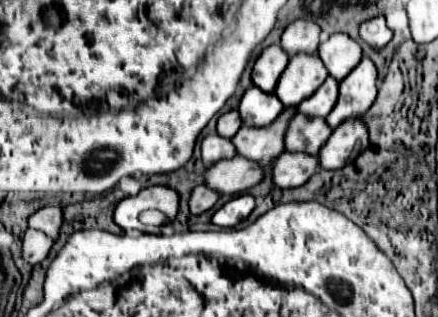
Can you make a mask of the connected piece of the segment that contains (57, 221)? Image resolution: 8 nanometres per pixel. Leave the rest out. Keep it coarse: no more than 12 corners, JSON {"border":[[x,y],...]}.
{"border":[[40,208],[30,216],[30,228],[58,238],[62,208]]}

